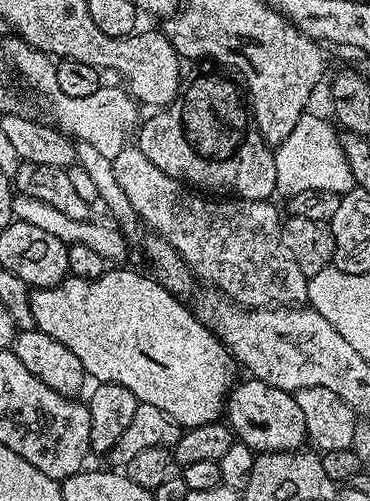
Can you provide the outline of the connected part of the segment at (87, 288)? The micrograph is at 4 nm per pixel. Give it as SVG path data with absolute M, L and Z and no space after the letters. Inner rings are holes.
M128 266L113 267L97 280L69 275L58 286L32 292L36 327L68 347L93 381L126 386L139 403L158 406L181 429L217 423L225 415L228 394L238 373L232 353L203 319L184 304L187 303L181 297L163 288L151 275L139 276Z

